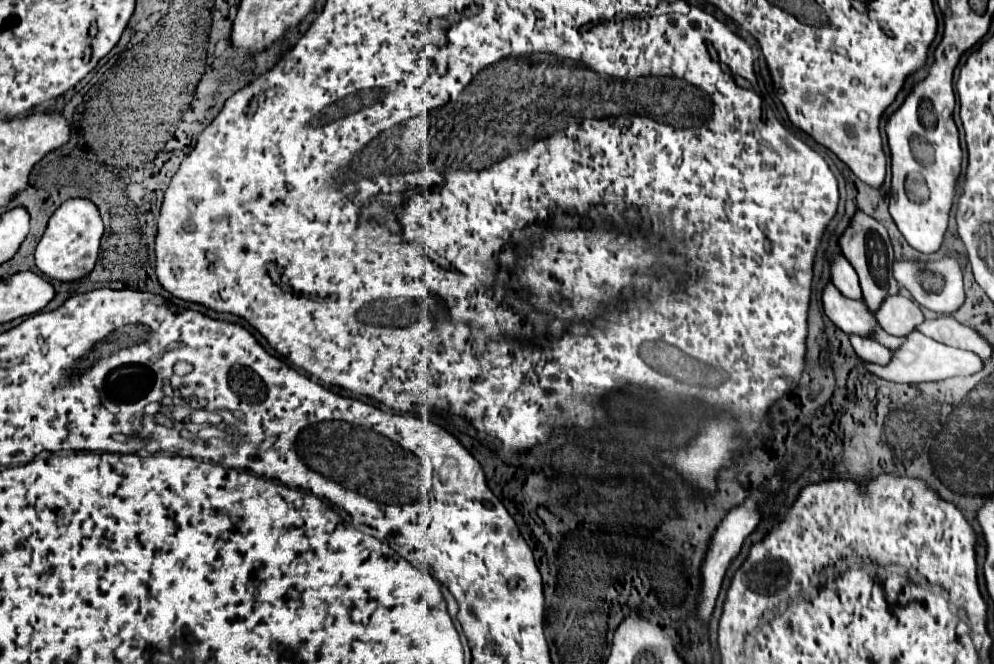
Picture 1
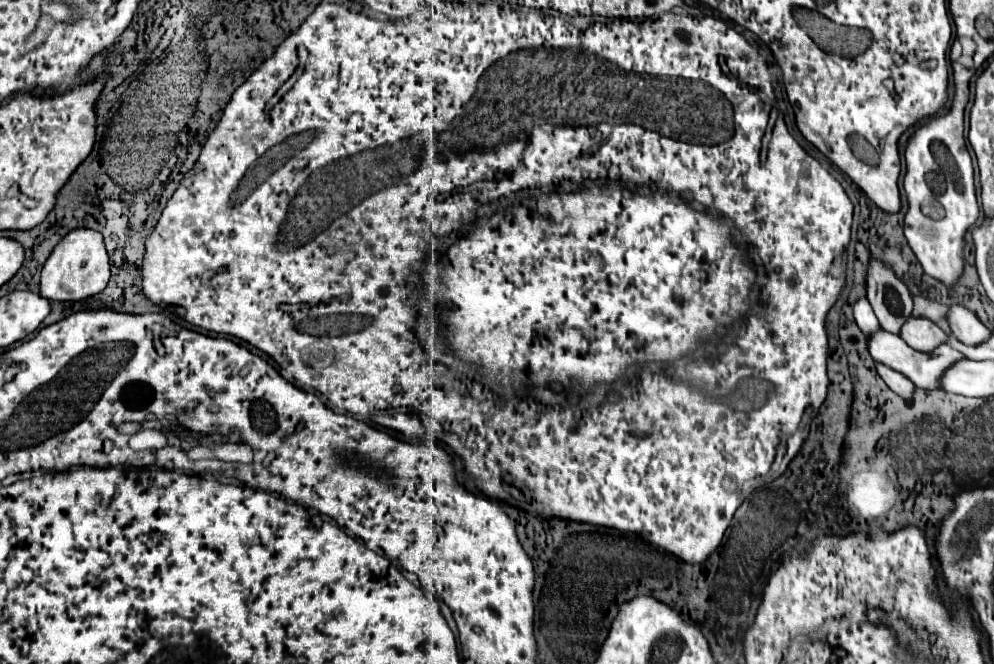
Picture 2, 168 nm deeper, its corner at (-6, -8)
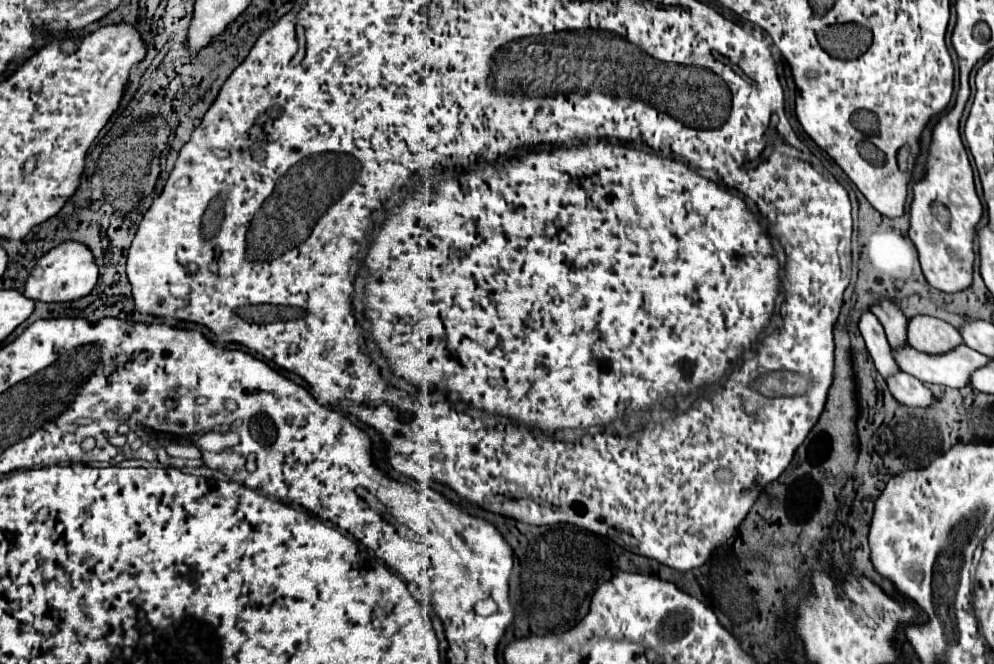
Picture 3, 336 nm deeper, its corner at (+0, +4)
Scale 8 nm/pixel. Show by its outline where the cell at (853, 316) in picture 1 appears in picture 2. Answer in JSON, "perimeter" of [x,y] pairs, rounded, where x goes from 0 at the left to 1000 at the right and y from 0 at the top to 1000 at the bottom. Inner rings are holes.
{"perimeter":[[[883,497],[877,509],[871,509],[873,515],[873,530],[877,533],[877,539],[881,545],[889,545],[891,551],[903,557],[905,563],[913,566],[924,584],[932,584],[932,587],[938,587],[938,584],[944,584],[944,572],[946,572],[946,563],[962,542],[968,542],[970,533],[966,533],[964,527],[958,527],[956,521],[944,521],[944,527],[938,527],[938,533],[934,530],[924,530],[920,524],[915,524],[903,503],[897,503],[897,500],[891,500],[891,497]]]}

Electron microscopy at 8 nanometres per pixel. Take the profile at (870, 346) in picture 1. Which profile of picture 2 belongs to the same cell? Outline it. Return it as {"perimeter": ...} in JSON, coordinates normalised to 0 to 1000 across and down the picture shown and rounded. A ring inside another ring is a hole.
{"perimeter":[[[881,545],[881,560],[885,563],[885,569],[887,569],[901,593],[905,593],[905,596],[911,599],[911,602],[918,599],[920,578],[918,578],[915,569],[911,569],[909,563],[905,563],[905,560],[901,560],[901,557],[897,557],[897,554],[885,548],[885,545]]]}

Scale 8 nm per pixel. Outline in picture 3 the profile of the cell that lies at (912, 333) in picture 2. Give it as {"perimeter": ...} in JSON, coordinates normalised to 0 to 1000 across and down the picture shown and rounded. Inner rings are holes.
{"perimeter":[[[920,476],[913,485],[913,518],[932,533],[952,533],[970,518],[966,500],[954,485],[938,476]]]}

